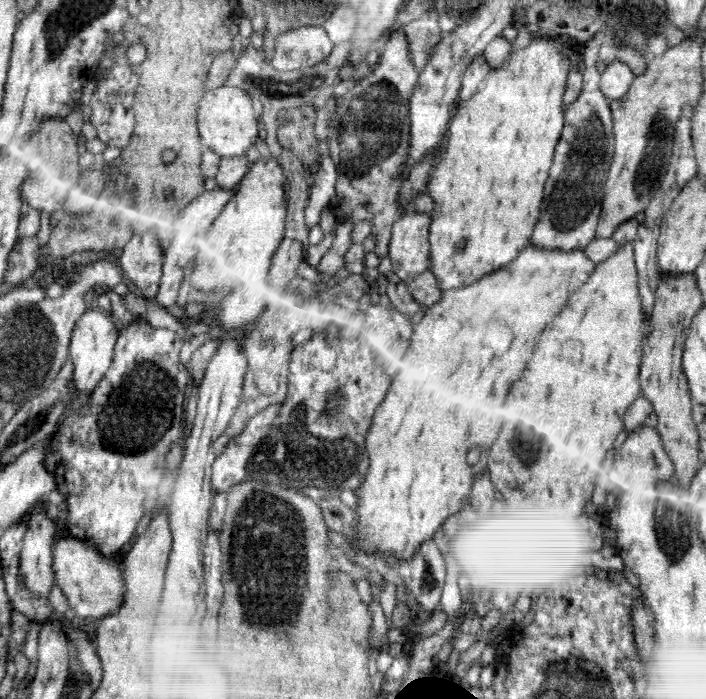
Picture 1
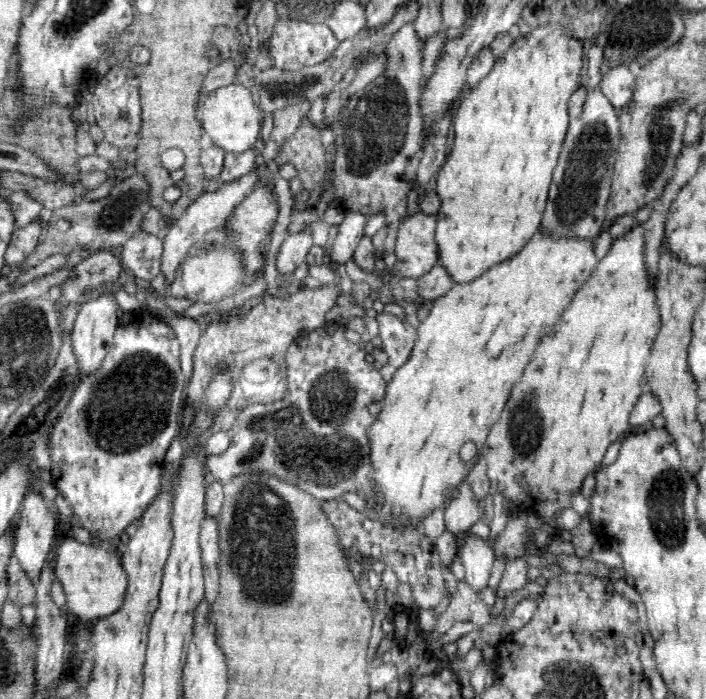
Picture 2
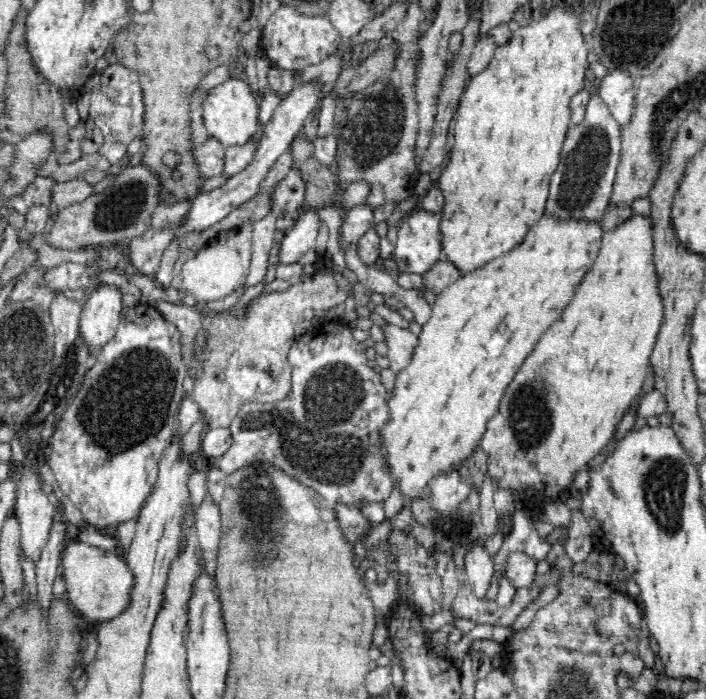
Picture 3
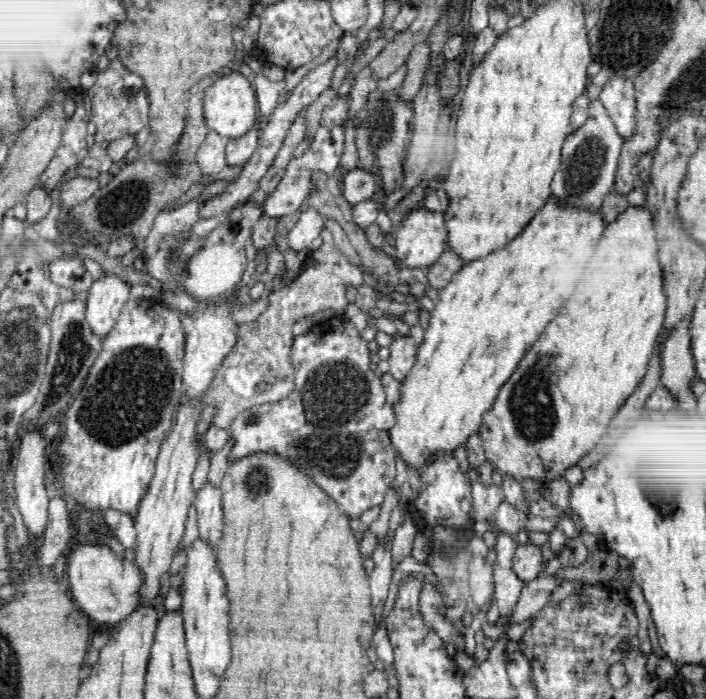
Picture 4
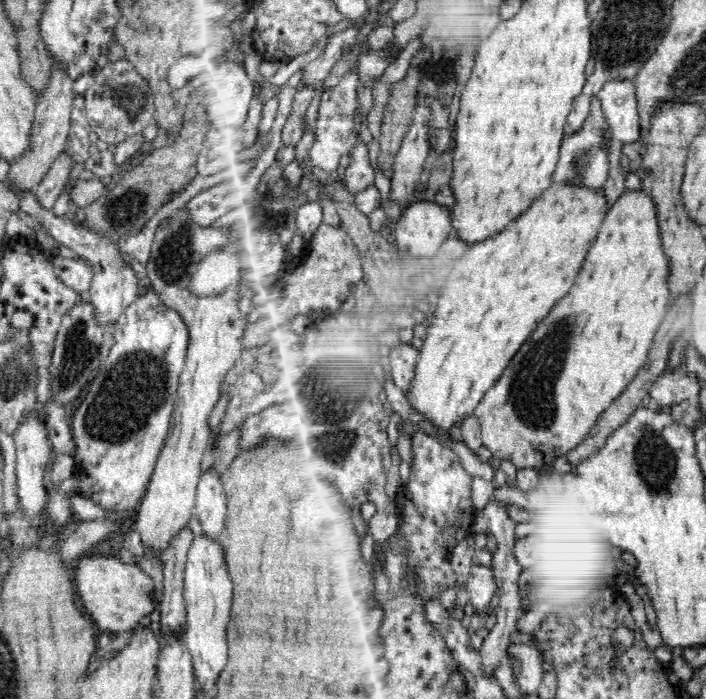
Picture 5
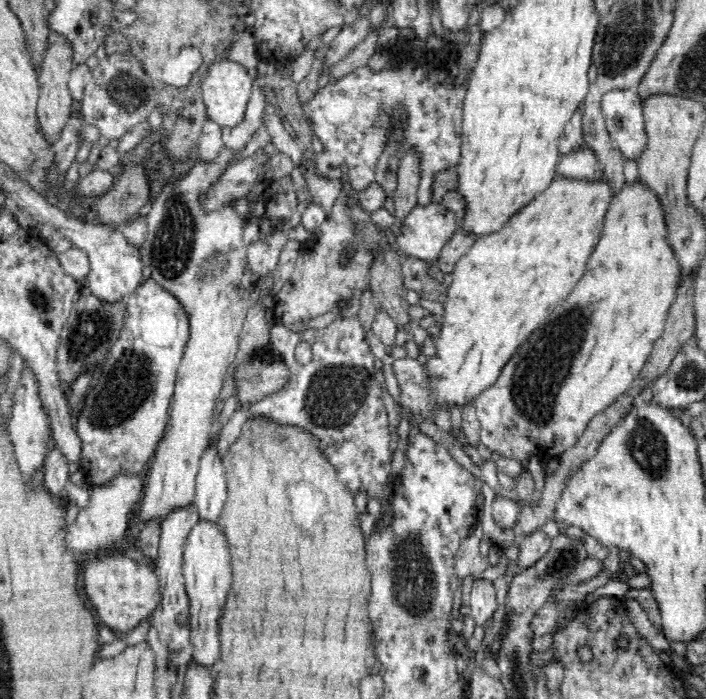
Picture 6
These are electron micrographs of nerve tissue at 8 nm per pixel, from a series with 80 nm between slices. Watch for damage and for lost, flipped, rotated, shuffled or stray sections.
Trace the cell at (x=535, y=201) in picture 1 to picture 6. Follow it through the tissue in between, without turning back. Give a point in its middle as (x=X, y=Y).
(x=532, y=74)

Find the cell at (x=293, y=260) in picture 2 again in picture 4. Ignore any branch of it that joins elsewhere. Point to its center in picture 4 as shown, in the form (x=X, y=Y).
(x=311, y=224)

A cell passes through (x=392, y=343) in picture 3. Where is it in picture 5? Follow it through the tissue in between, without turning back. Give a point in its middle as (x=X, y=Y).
(x=404, y=359)

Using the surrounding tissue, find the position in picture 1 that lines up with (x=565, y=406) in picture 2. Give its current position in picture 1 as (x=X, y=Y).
(x=561, y=404)

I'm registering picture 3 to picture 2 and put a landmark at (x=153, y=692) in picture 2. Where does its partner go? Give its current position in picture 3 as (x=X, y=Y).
(x=153, y=692)

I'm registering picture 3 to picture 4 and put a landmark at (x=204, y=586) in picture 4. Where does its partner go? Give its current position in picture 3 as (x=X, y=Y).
(x=204, y=586)

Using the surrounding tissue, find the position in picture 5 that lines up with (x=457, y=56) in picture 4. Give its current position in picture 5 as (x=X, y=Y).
(x=456, y=51)

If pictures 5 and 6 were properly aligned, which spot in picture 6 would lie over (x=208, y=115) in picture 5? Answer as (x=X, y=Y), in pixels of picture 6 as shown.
(x=205, y=111)

